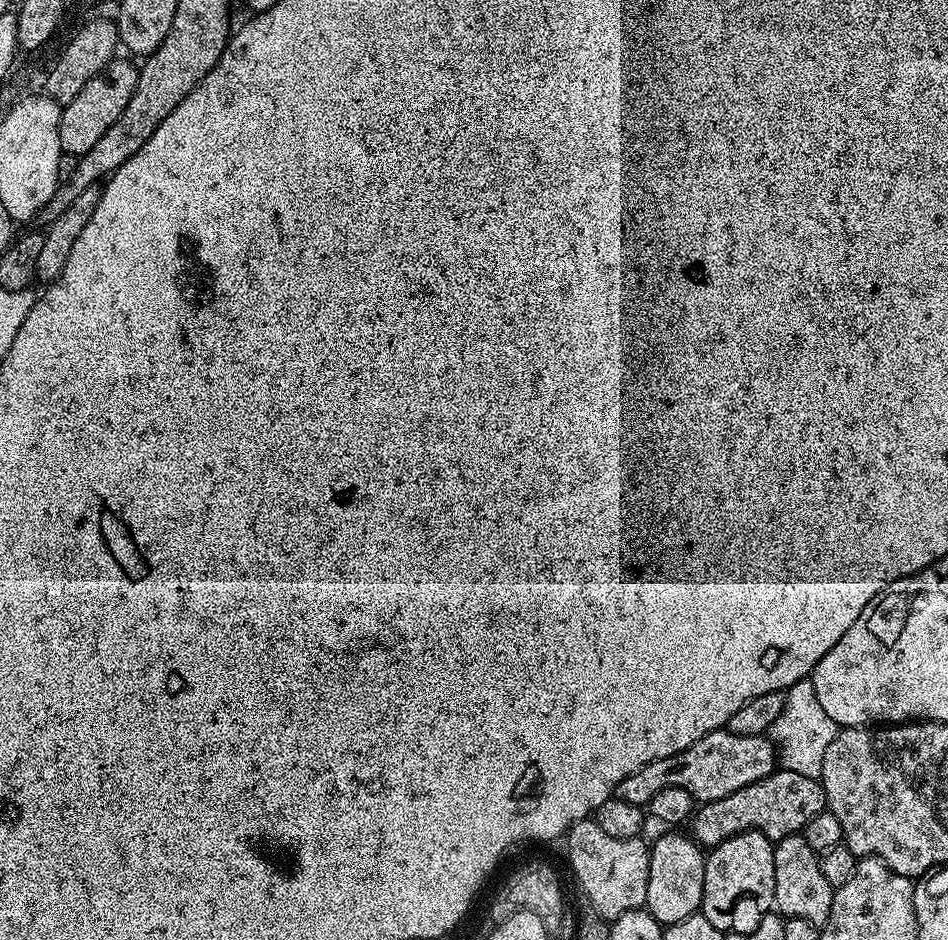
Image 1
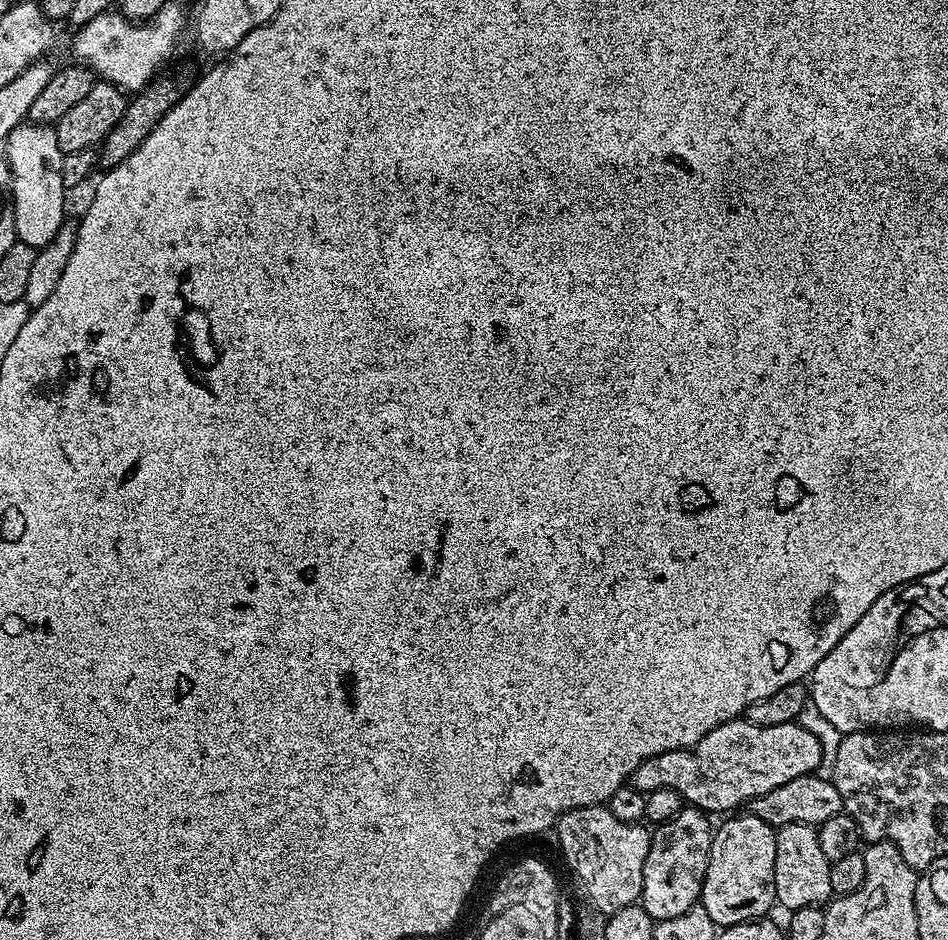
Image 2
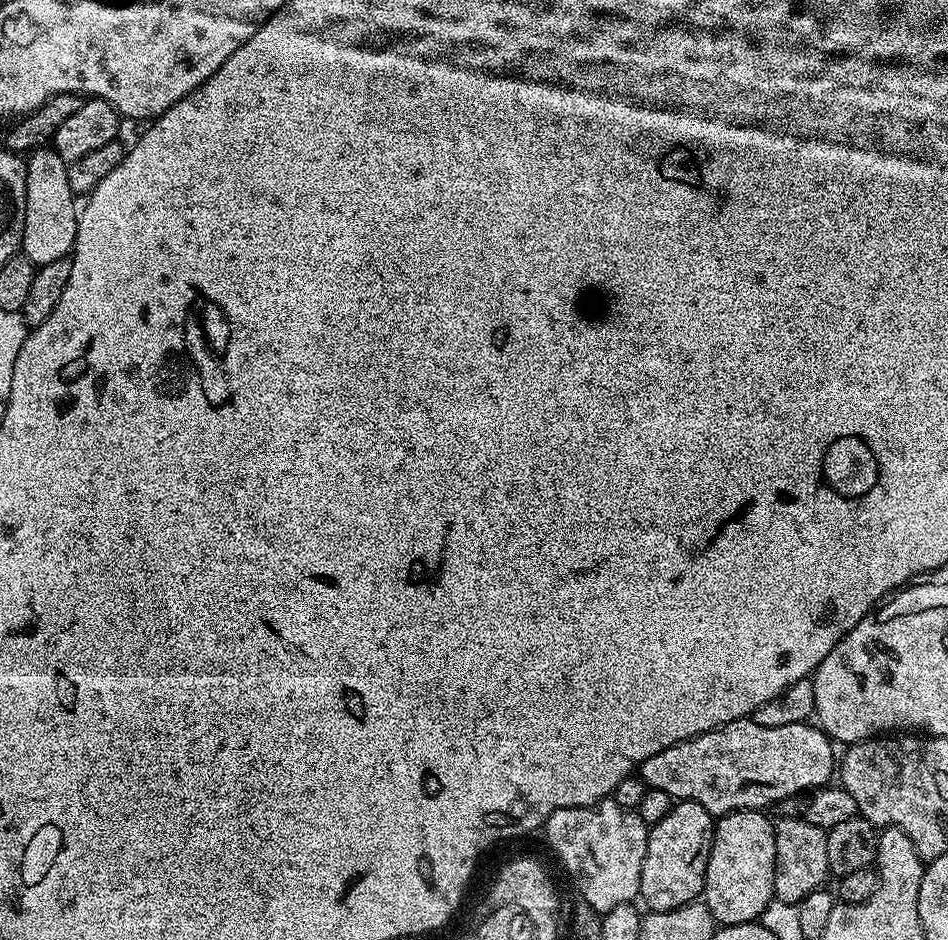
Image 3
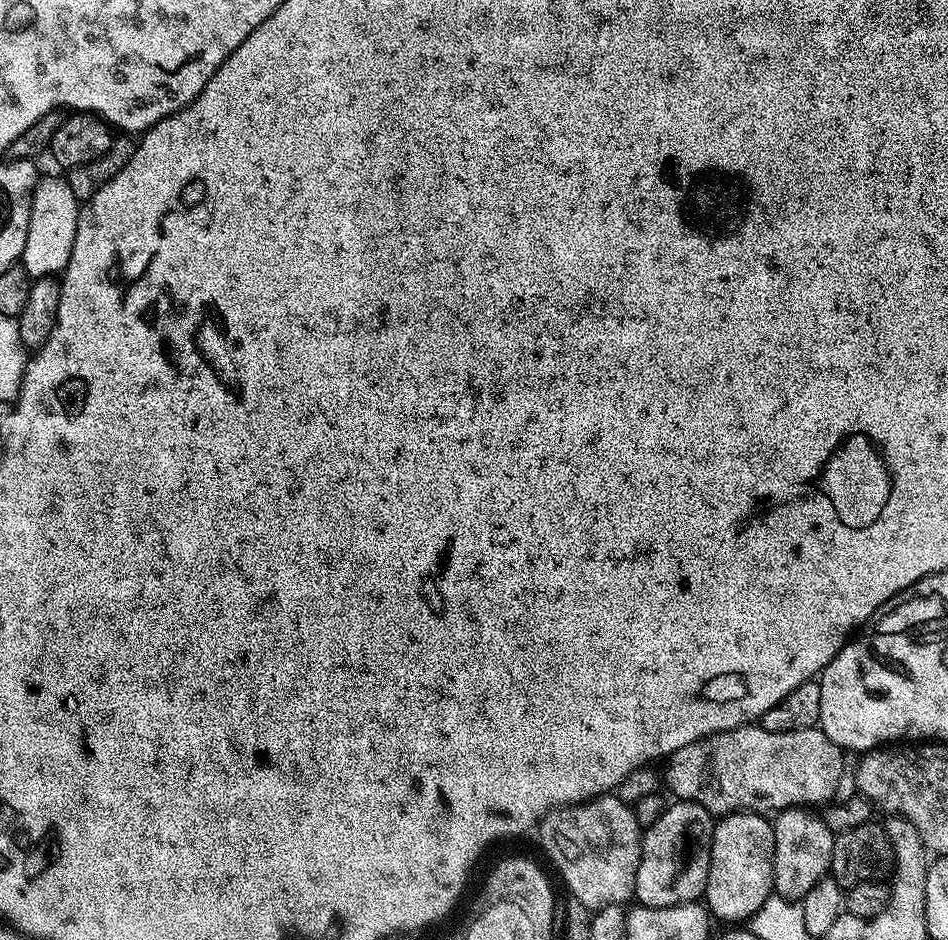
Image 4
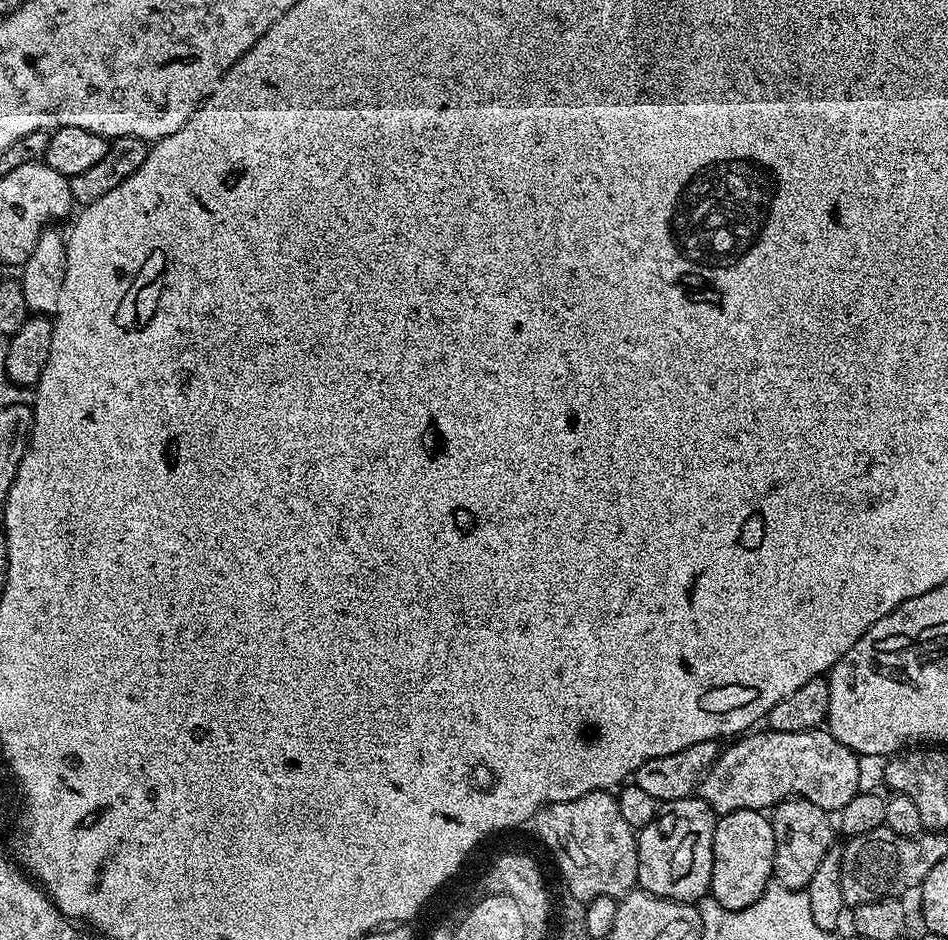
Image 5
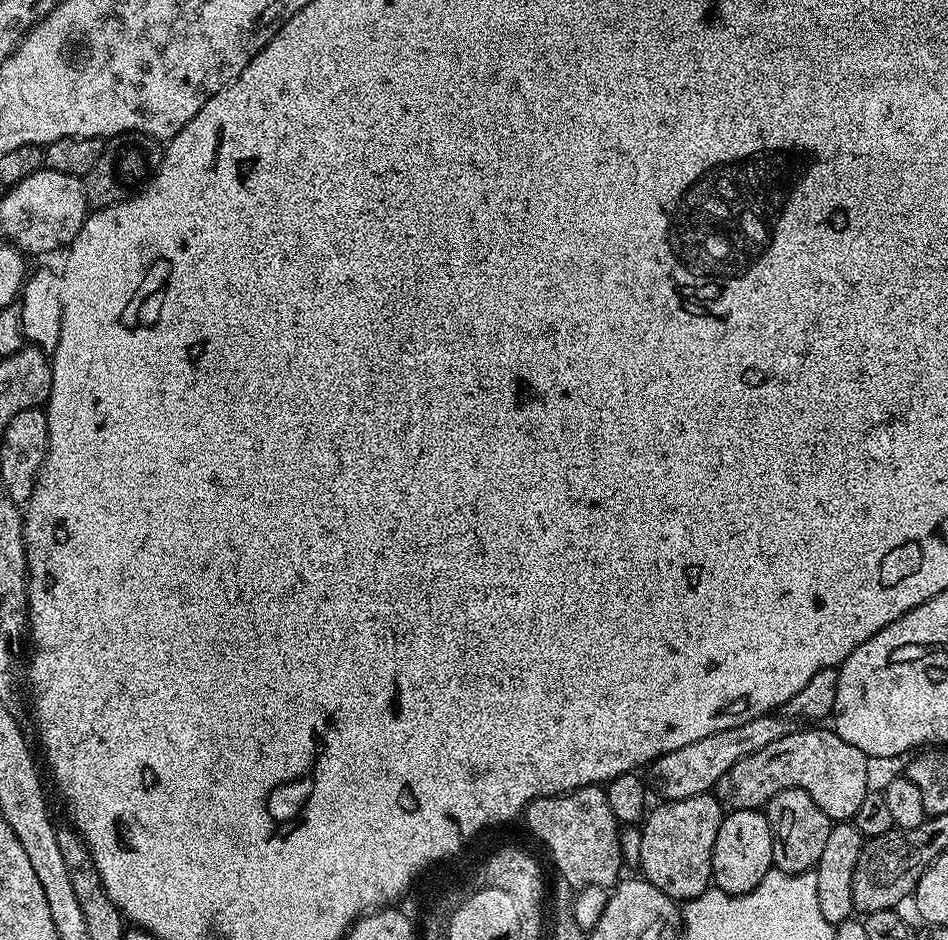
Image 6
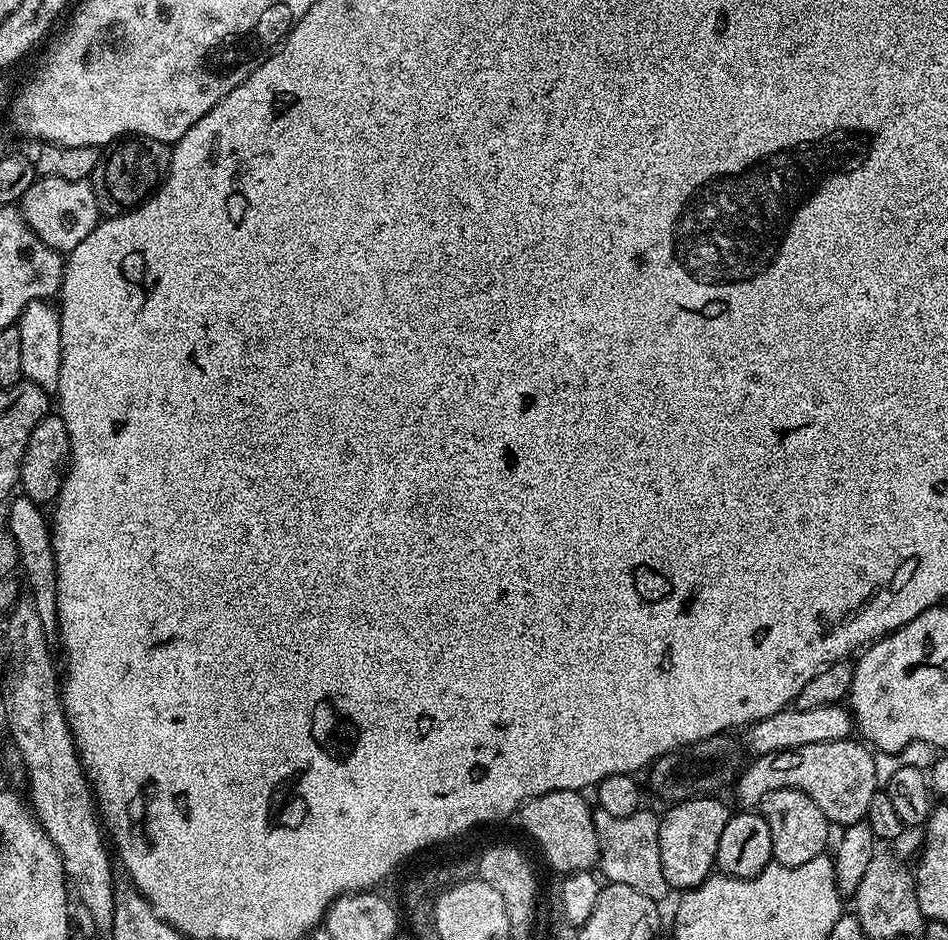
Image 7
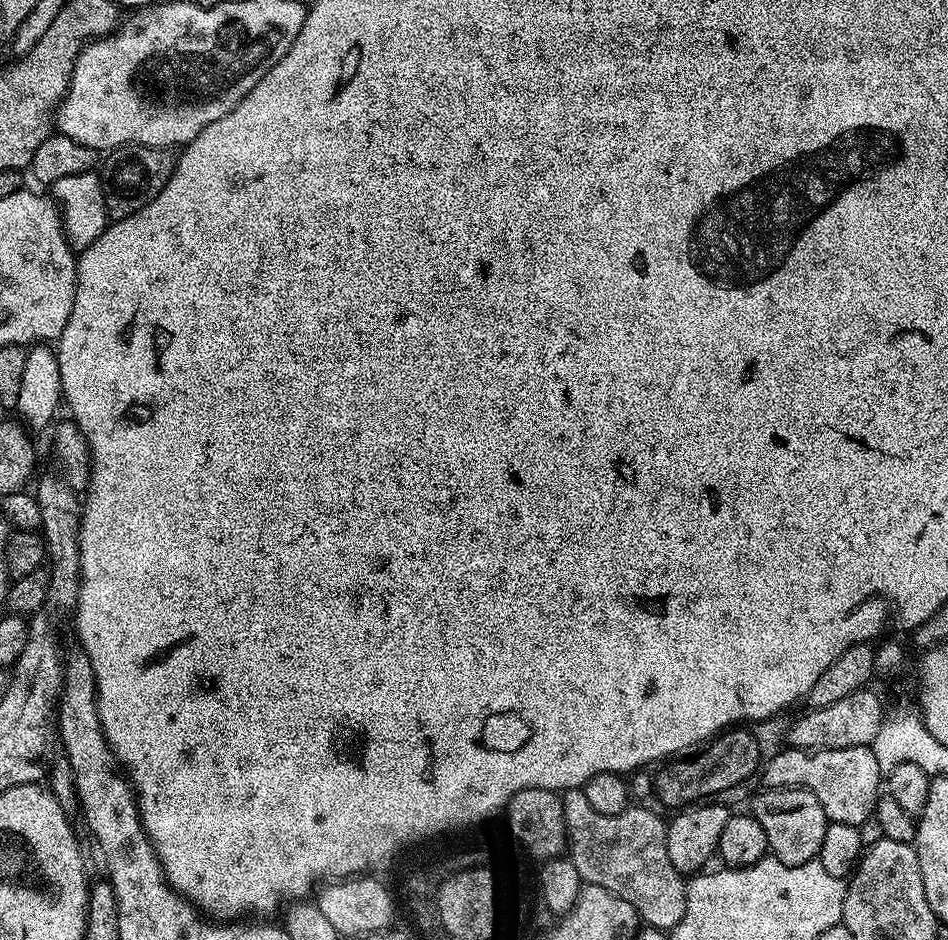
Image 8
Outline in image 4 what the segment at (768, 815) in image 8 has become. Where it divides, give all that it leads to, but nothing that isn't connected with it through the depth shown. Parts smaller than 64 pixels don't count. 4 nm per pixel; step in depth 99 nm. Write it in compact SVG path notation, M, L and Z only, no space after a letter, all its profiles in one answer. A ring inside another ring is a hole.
M807 807L786 808L782 812L775 813L772 820L772 829L774 830L774 878L772 887L775 895L784 900L801 901L823 876L829 875L832 866L832 855L834 854L834 842L836 836L826 826L823 815L817 814Z

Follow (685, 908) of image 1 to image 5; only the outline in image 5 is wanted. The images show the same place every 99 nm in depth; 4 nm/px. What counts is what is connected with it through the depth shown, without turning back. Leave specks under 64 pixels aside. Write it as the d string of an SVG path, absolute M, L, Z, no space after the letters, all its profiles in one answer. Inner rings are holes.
M695 795L685 800L667 801L657 811L654 822L639 829L636 838L637 885L645 892L683 904L696 904L705 899L712 886L717 819L717 813L712 811L711 806Z

